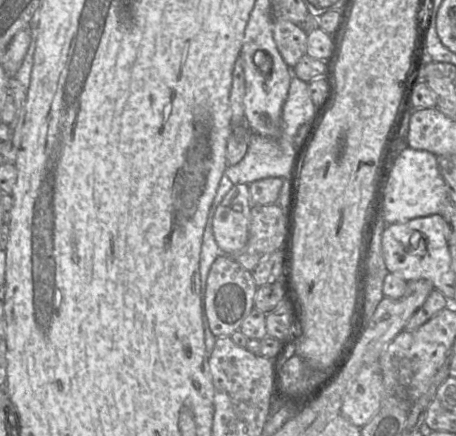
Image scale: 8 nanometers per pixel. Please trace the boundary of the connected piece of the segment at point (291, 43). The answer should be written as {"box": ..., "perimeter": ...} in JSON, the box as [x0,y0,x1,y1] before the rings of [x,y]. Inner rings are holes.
{"box":[273,20,308,69],"perimeter":[[[276,20],[273,37],[283,60],[293,69],[306,54],[308,34],[295,23]]]}

